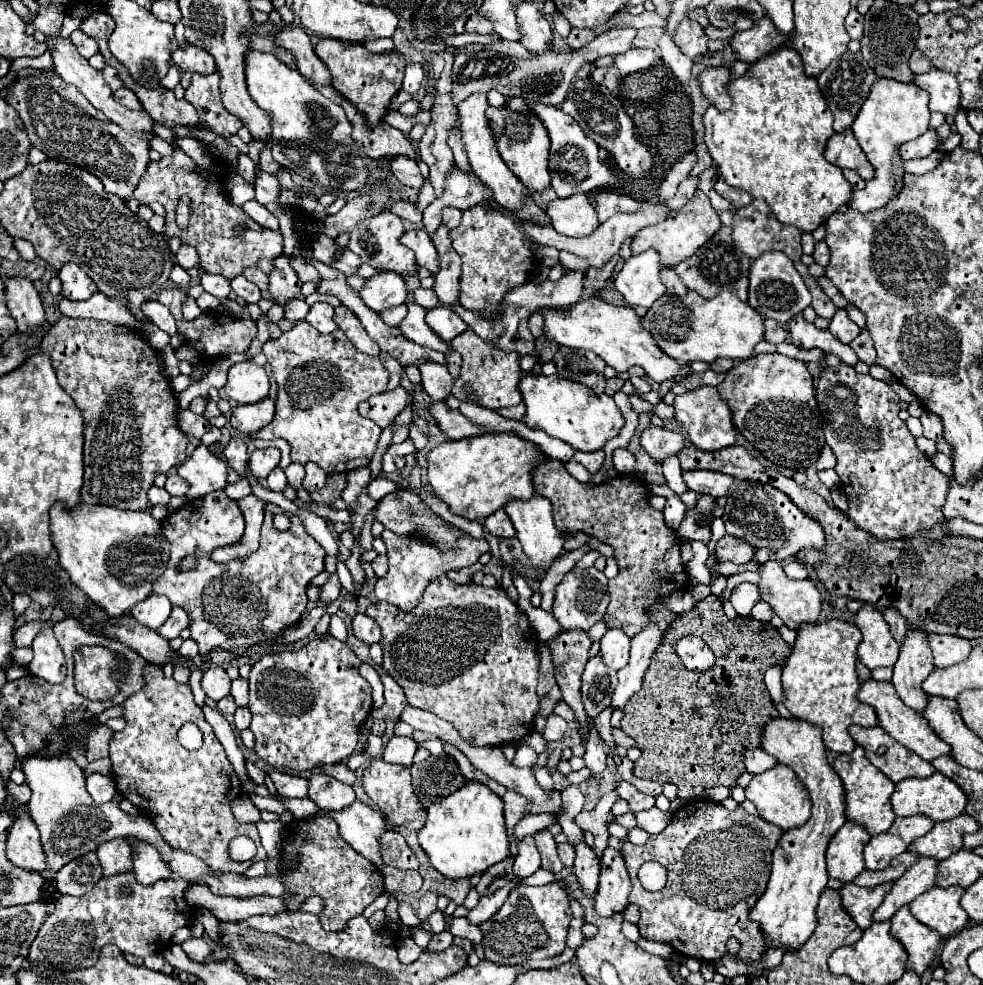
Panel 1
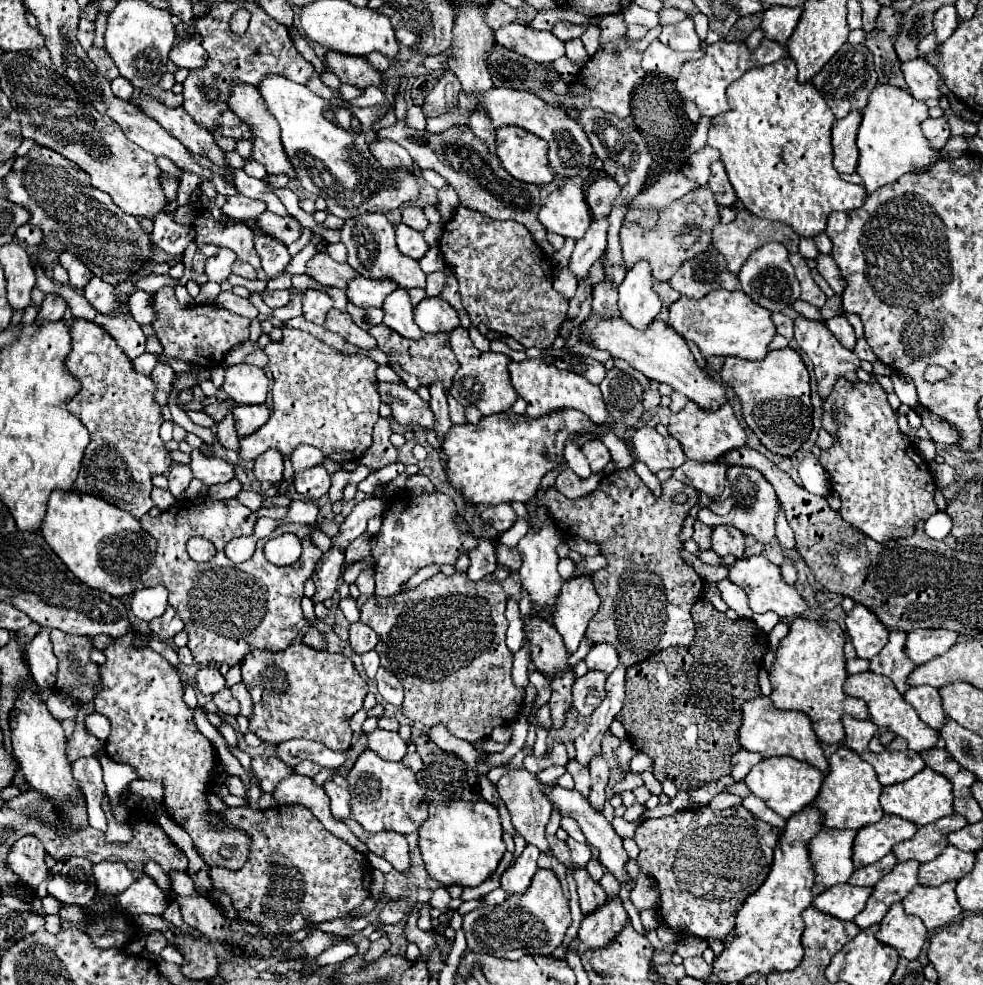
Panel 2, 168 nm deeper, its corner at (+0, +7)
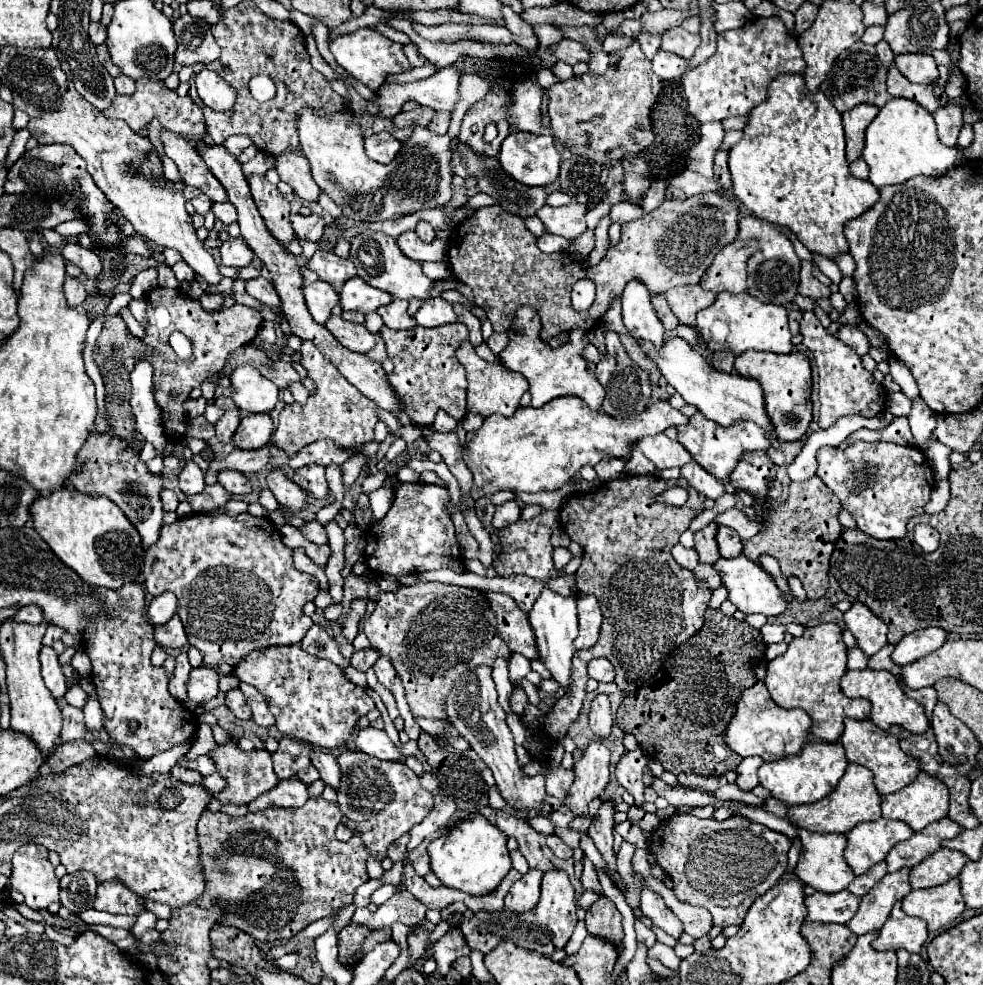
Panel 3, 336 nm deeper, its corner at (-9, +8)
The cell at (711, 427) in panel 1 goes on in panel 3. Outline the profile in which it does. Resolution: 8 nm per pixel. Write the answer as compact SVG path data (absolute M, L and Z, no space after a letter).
M696 412L688 424L684 426L678 426L678 442L692 454L692 458L704 468L708 470L718 482L724 484L724 490L728 494L734 494L734 486L730 486L730 470L734 470L738 458L744 454L744 452L750 452L750 450L768 450L772 446L770 438L766 438L764 430L758 428L754 422L736 422L732 424L730 428L724 428L724 426L718 426L716 422L708 420L704 414Z

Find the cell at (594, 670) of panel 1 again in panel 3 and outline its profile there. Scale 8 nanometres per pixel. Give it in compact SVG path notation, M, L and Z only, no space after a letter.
M598 694L592 700L592 708L590 708L590 730L596 734L598 740L606 740L610 736L614 718L610 712L610 702L606 694Z

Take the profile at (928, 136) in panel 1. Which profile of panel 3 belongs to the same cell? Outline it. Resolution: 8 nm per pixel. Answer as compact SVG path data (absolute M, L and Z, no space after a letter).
M948 104L948 106L940 108L938 112L934 112L934 120L936 120L936 126L938 126L940 142L946 144L946 146L956 146L960 128L964 126L962 108Z

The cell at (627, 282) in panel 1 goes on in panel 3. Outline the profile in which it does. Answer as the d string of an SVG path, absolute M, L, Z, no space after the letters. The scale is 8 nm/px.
M638 280L628 282L622 292L622 322L638 342L650 342L656 350L664 346L664 328L650 304L650 292Z

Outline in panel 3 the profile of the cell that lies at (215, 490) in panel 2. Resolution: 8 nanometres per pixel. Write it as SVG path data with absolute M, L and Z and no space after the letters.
M212 484L212 486L206 486L202 494L196 494L194 498L188 498L188 502L192 504L192 508L196 512L208 512L208 510L218 510L230 498L232 498L232 494L228 494L220 484Z

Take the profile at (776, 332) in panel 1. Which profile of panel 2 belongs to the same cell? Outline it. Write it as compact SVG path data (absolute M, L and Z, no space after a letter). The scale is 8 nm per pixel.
M775 313L775 315L773 315L773 323L775 323L779 335L783 335L783 337L787 337L787 339L793 339L793 321L791 321L787 315Z

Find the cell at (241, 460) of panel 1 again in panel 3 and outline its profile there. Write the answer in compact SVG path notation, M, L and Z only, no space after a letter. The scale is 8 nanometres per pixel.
M226 410L224 416L214 424L216 436L222 442L232 442L232 436L234 436L238 424L240 424L240 412L238 410Z

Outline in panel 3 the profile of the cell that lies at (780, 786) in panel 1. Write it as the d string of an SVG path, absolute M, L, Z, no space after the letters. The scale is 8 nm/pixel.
M806 742L798 756L786 756L782 760L762 764L758 776L760 784L768 788L776 800L782 800L784 804L792 806L792 804L812 804L828 796L836 788L844 772L846 772L846 756L840 742L834 744Z

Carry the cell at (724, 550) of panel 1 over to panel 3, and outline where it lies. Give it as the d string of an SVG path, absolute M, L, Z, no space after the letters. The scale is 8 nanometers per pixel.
M720 526L716 542L718 542L720 556L724 556L724 558L734 558L734 556L742 554L742 540L740 540L738 532L732 530L732 528Z

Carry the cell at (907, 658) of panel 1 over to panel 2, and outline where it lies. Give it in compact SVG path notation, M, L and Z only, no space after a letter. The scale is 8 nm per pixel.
M909 685L903 699L915 707L921 721L925 721L929 727L933 727L935 731L943 727L945 711L943 711L943 701L937 689L923 689L923 687Z

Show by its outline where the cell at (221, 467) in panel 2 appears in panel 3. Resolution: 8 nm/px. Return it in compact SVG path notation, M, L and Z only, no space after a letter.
M224 470L222 474L218 474L218 482L234 496L244 496L244 494L252 492L250 478L240 472L234 472L234 470Z

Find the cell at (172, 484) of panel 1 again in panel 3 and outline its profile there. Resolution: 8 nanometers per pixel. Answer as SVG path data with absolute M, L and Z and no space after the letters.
M185 439L182 440L183 454L186 459L186 465L182 468L180 476L178 476L178 486L186 496L194 496L200 494L204 490L204 472L192 462L193 454L188 448Z

